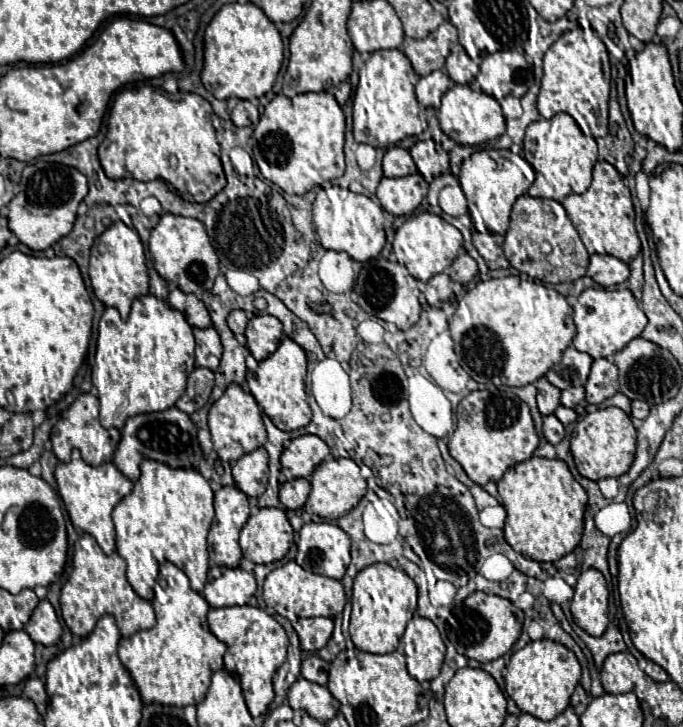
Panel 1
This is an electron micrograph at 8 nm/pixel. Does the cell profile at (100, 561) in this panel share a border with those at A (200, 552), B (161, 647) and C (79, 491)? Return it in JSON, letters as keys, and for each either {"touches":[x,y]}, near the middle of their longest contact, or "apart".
{"A":{"touches":[128,579]},"B":{"touches":[147,628]},"C":{"touches":[97,543]}}

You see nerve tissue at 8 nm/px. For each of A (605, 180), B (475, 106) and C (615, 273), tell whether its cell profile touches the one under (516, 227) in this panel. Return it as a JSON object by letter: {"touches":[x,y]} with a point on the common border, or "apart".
{"A":{"touches":[575,228]},"B":"apart","C":{"touches":[588,265]}}

